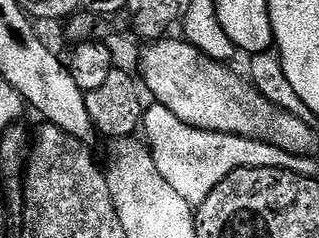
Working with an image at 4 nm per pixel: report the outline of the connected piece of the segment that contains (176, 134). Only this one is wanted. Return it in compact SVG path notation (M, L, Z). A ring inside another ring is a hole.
M153 104L143 114L143 138L149 151L153 154L159 172L163 172L163 180L187 200L191 207L198 207L215 192L215 188L231 172L239 168L280 168L292 170L299 162L298 155L288 154L266 142L254 138L244 138L223 132L200 130L191 124L183 124L175 112L163 108L160 104Z

